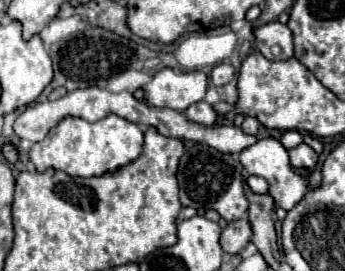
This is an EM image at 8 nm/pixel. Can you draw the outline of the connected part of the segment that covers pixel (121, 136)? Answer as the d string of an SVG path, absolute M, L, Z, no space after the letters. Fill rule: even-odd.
M110 114L98 122L86 122L82 118L66 116L58 126L50 130L50 134L42 142L36 142L30 148L30 160L38 172L54 168L70 176L90 178L114 172L134 162L134 158L138 158L142 152L142 142L144 142L142 130L116 114Z

